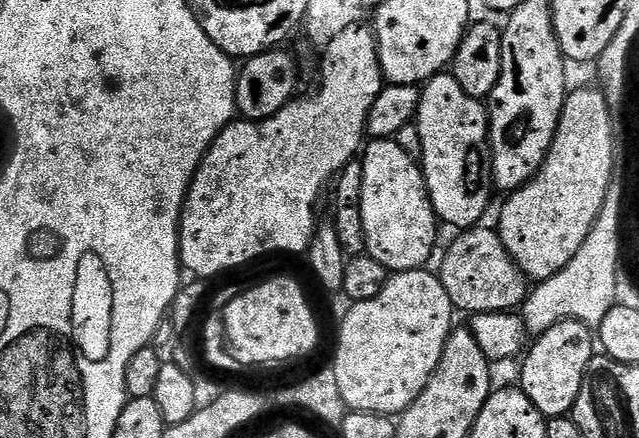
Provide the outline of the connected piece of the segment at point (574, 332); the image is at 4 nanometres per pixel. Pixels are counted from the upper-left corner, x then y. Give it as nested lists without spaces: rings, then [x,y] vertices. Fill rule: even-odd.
[[[573,319],[556,323],[530,344],[522,360],[519,387],[547,419],[555,419],[558,415],[570,416],[575,410],[591,360],[596,355],[597,339],[592,328]]]

